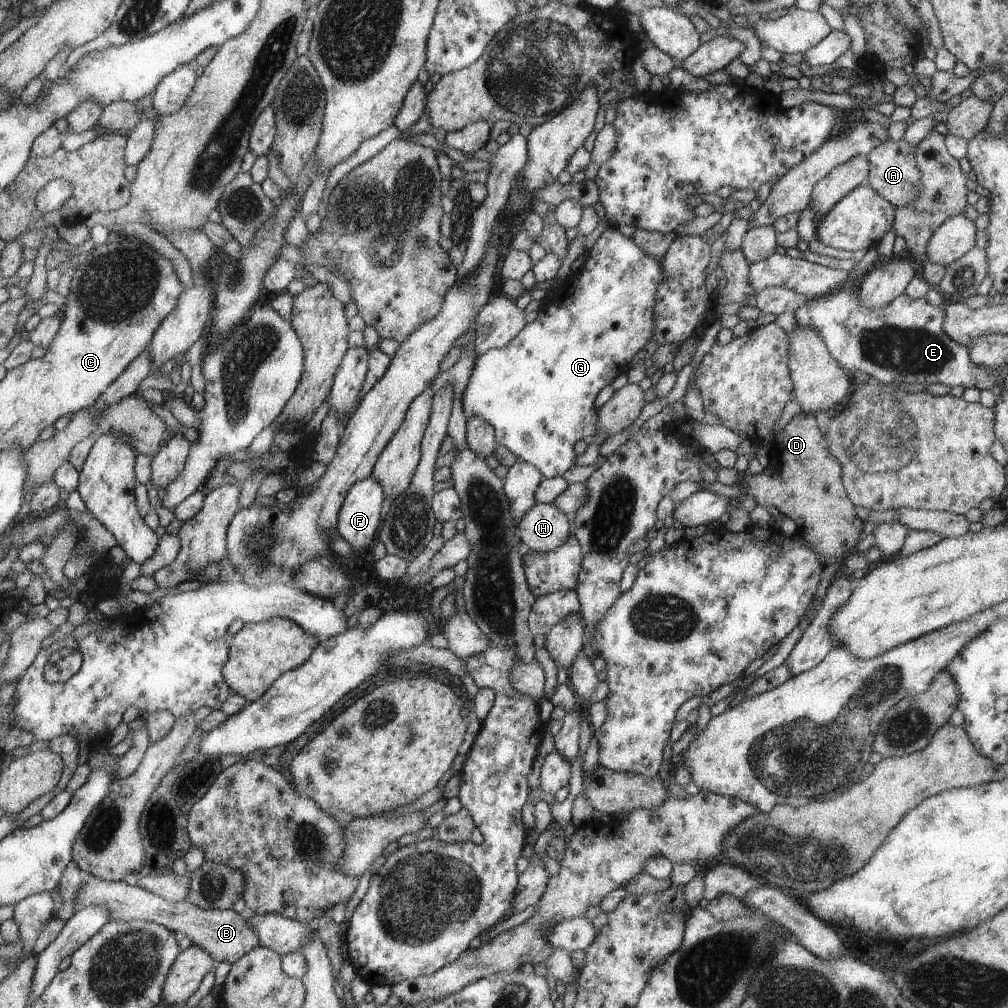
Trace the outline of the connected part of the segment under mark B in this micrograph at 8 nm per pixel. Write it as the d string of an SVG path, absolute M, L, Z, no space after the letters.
M90 877L81 885L74 904L76 908L84 906L106 906L110 912L110 921L130 922L143 920L165 926L181 936L187 936L191 942L213 955L216 962L234 964L252 948L261 946L256 932L250 928L248 920L233 909L206 910L194 906L190 901L170 902L145 888L129 885L126 882L106 882L98 877Z

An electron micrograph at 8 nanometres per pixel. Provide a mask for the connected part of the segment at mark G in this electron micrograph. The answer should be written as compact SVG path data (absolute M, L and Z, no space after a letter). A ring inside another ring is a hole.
M608 226L584 256L581 269L570 272L564 281L566 297L560 298L560 306L542 304L536 319L508 346L477 356L462 395L462 410L467 420L478 417L489 422L496 431L498 445L504 445L517 455L518 461L538 467L546 478L562 477L575 463L574 444L578 440L590 442L597 434L594 400L618 374L628 371L632 358L646 346L648 338L652 338L657 290L665 278L661 262L646 254L634 239L622 236L616 226Z

